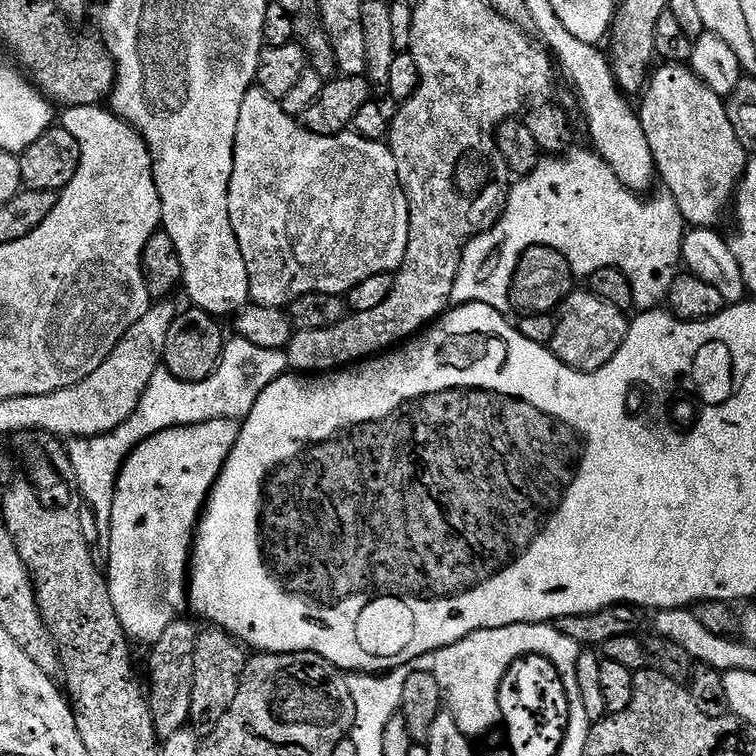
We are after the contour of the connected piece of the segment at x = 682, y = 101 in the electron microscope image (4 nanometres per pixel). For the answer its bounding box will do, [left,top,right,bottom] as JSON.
[638,64,750,228]

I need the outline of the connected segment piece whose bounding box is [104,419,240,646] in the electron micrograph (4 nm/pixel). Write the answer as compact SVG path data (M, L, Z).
M225 419L167 428L142 441L123 464L116 480L110 534L106 538L108 558L104 566L110 602L129 641L143 646L158 642L166 626L178 619L183 613L180 611L189 603L190 561L196 530L208 494L220 477L239 433L240 424Z

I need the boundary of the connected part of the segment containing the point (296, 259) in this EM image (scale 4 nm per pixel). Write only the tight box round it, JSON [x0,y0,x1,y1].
[228,90,410,309]

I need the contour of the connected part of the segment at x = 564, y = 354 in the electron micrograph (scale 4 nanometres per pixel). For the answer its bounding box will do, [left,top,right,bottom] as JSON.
[550,290,630,372]

